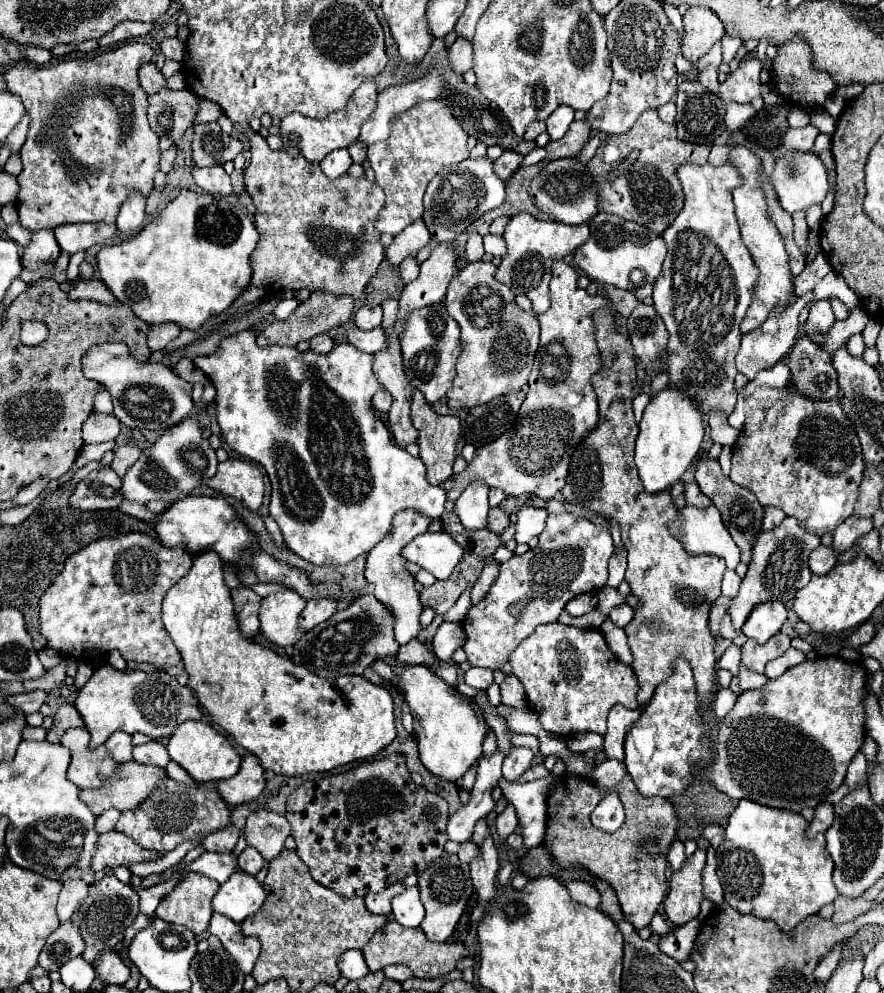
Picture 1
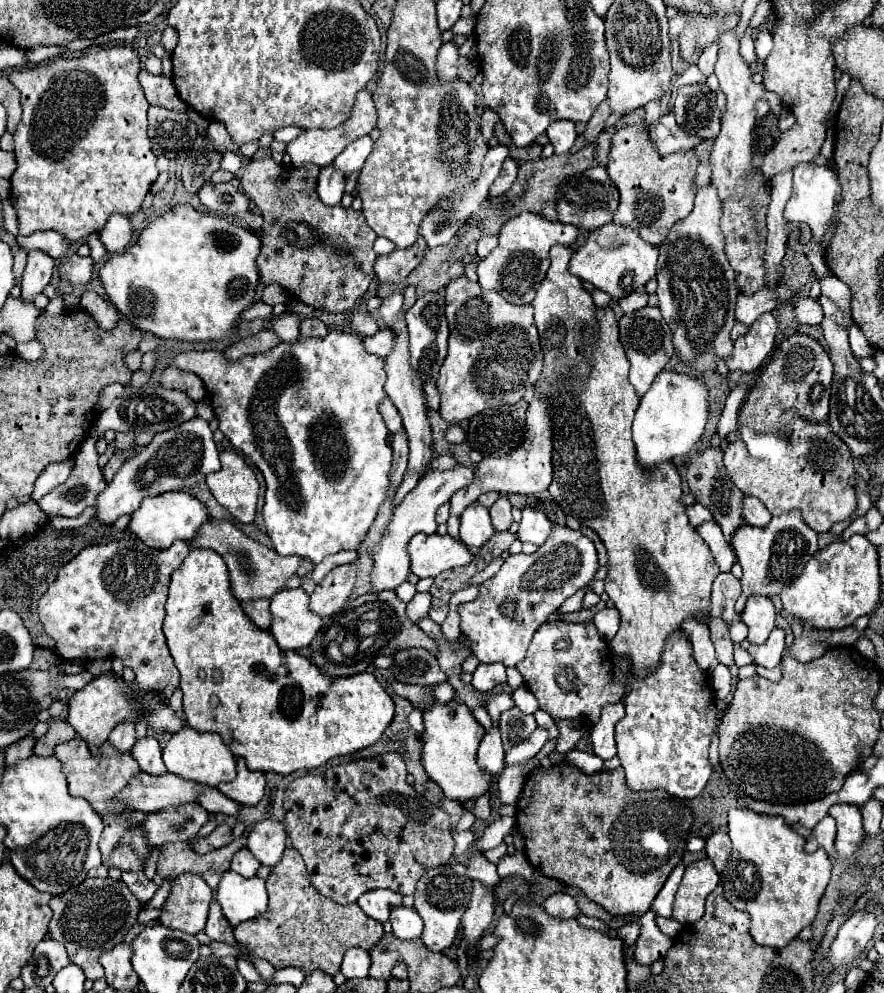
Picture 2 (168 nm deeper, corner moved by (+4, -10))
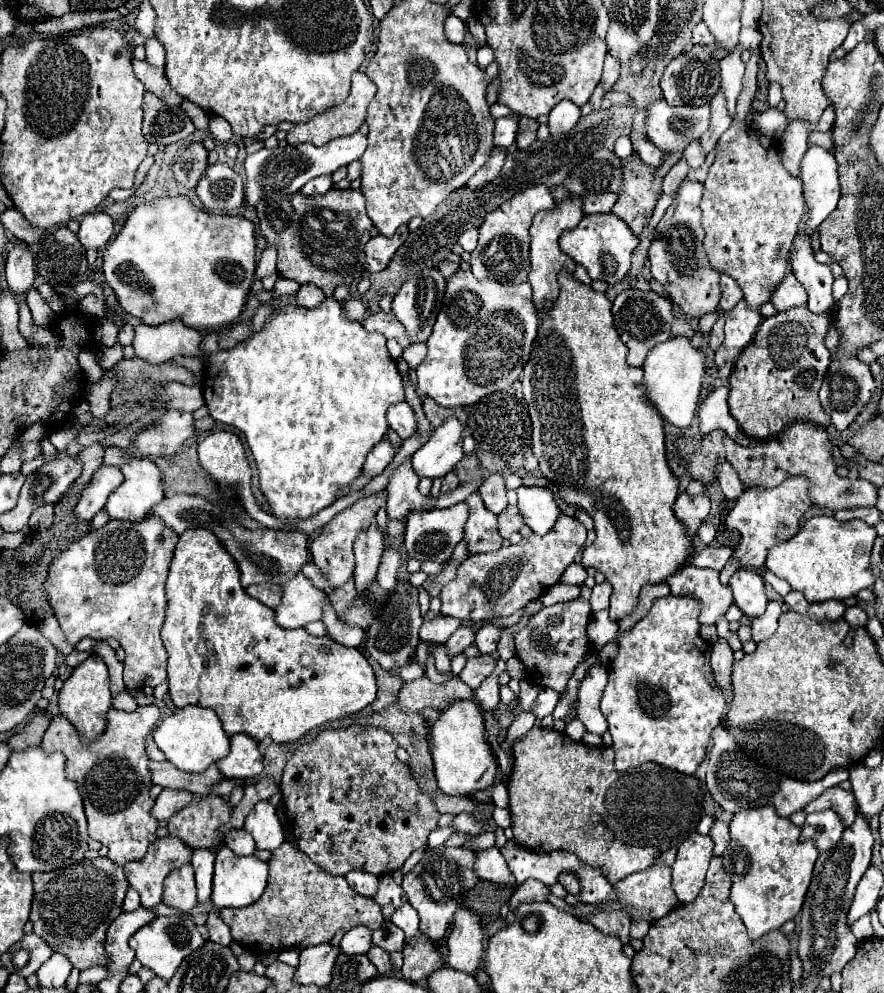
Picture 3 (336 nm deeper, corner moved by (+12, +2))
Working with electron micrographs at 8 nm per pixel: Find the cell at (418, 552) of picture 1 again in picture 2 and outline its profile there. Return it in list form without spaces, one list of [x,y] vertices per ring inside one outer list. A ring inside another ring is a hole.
[[[432,534],[432,536],[414,536],[408,544],[408,554],[412,560],[412,572],[420,578],[436,578],[440,572],[466,566],[472,562],[470,548],[450,534]]]

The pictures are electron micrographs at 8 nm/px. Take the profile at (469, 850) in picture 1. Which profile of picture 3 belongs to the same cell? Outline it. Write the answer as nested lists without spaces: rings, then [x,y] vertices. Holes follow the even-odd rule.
[[[496,846],[476,852],[474,872],[480,880],[490,880],[496,884],[516,884],[512,872],[508,870],[508,864],[504,862],[504,858]]]

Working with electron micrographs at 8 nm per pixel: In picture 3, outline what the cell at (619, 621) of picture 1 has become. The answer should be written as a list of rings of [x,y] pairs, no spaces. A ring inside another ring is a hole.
[[[602,582],[602,584],[596,584],[596,586],[594,586],[592,596],[590,596],[590,604],[592,604],[592,610],[594,610],[594,612],[608,610],[610,592],[612,592],[612,586],[610,586],[608,582]]]

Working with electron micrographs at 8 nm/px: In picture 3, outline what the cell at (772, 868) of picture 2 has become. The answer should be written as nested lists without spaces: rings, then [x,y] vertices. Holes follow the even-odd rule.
[[[746,808],[730,822],[730,846],[722,854],[724,872],[732,880],[730,900],[746,924],[750,938],[760,938],[794,920],[802,910],[818,848],[812,840],[800,842],[800,828],[788,818],[780,818],[776,808]]]

